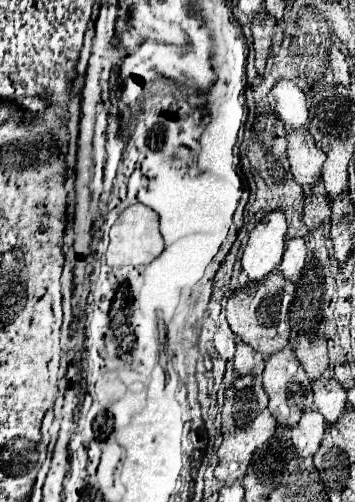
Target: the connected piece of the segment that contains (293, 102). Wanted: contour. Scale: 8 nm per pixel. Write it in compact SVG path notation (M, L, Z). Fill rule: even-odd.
M290 80L278 82L268 94L268 102L282 118L286 132L306 128L306 124L308 124L306 96L300 88L296 88L294 82L290 82Z

